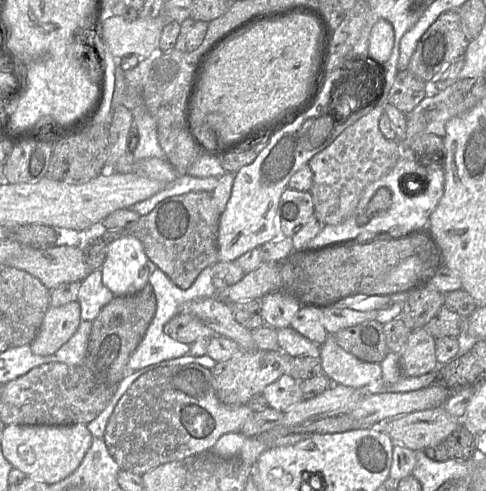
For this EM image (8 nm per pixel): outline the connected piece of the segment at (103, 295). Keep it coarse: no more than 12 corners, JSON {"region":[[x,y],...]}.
{"region":[[102,269],[81,281],[81,319],[93,321],[115,295],[102,283]]}

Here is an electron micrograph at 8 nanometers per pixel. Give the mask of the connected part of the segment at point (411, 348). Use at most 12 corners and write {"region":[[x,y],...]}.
{"region":[[411,332],[399,354],[402,376],[438,368],[436,338]]}

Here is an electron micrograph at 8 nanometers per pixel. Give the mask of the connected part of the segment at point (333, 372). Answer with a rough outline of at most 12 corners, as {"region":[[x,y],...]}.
{"region":[[333,336],[320,346],[322,373],[335,385],[370,388],[379,363],[346,352]]}

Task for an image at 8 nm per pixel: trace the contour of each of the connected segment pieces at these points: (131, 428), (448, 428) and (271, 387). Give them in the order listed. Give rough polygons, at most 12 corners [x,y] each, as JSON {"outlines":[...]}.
{"outlines":[[[197,363],[141,375],[103,439],[142,475],[240,432]],[[441,406],[380,425],[414,451],[443,442],[461,425]],[[288,374],[261,393],[281,412],[303,401],[299,381]]]}

